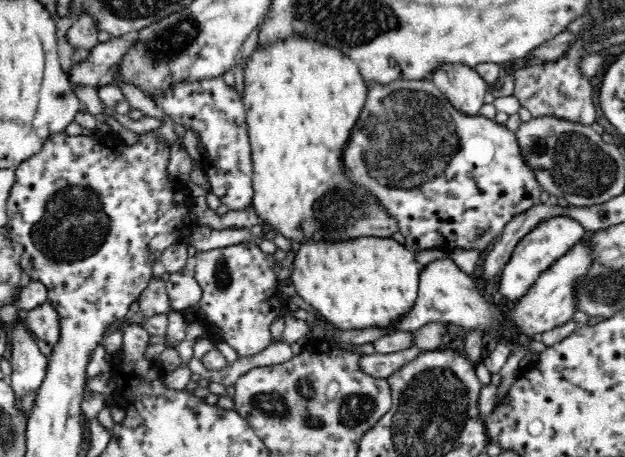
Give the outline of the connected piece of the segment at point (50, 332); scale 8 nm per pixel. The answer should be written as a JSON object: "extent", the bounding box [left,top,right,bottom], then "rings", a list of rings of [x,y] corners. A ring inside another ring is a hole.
{"extent":[24,301,60,346],"rings":[[[49,301],[28,310],[24,319],[36,339],[53,346],[60,340],[59,315]]]}

